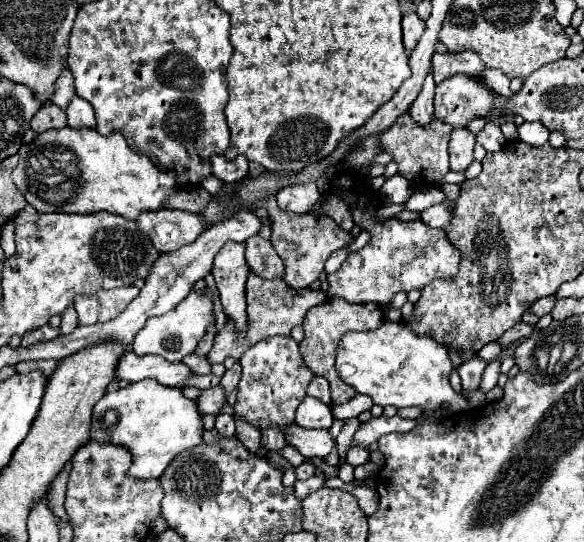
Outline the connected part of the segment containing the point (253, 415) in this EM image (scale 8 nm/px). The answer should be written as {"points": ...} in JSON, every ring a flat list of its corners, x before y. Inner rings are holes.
{"points":[[274,336,252,346,240,358,242,378,238,384,238,398,234,404,234,418,246,420,256,428,278,426,282,432,294,424,298,404,306,396,306,388,314,374,304,364,298,342,292,336]]}

